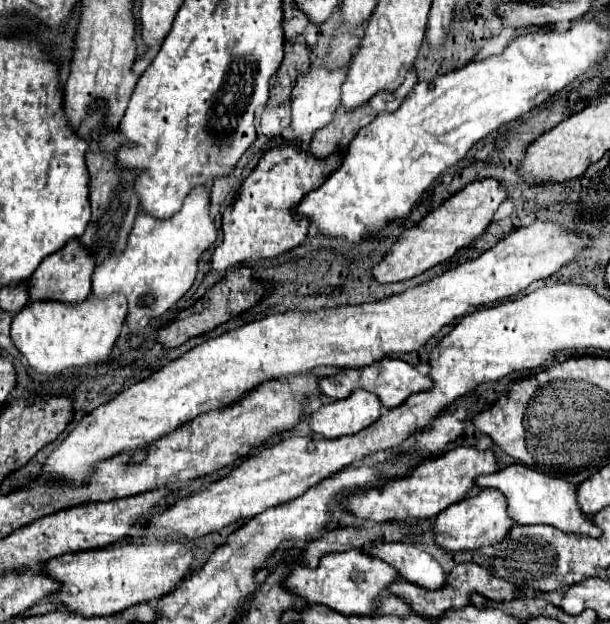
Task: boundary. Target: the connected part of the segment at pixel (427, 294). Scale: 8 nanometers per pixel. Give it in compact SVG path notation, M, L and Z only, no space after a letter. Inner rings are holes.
M533 223L529 227L517 229L515 233L501 239L495 247L487 249L481 257L473 261L465 261L463 265L445 271L439 277L433 277L431 281L411 287L403 293L391 295L387 299L375 301L375 303L361 303L361 305L341 305L331 309L319 309L313 313L303 311L287 311L287 313L275 313L267 315L259 321L247 323L243 327L231 329L223 333L221 337L203 341L195 345L191 351L181 355L175 361L169 361L165 367L155 371L151 377L135 383L133 387L119 393L109 403L103 403L97 407L91 415L83 417L77 427L69 433L69 437L51 453L47 459L43 473L59 473L59 481L65 479L71 485L81 485L87 475L93 473L93 467L99 461L105 461L119 451L131 451L131 463L141 461L145 453L141 447L147 443L175 431L177 427L185 425L187 421L195 419L201 413L223 409L255 387L259 387L265 381L277 379L281 375L301 375L309 373L315 367L365 367L371 365L387 355L393 353L409 353L425 345L439 329L457 317L465 315L471 305L489 305L507 297L517 295L527 285L539 279L551 277L555 271L559 271L563 265L569 263L577 253L585 249L589 241L577 233L569 233L559 225L553 223Z

